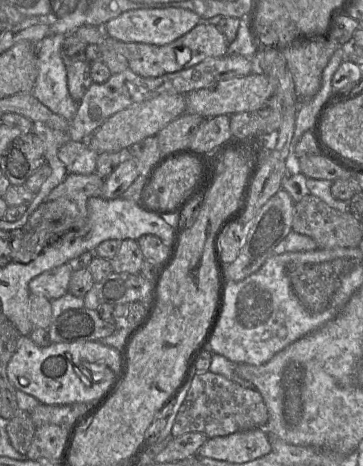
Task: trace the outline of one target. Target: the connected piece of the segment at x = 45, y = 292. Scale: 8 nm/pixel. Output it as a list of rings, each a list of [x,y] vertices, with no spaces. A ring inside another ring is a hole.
[[[67,264],[45,271],[29,282],[30,293],[40,294],[50,301],[58,299],[69,292],[71,273]]]

